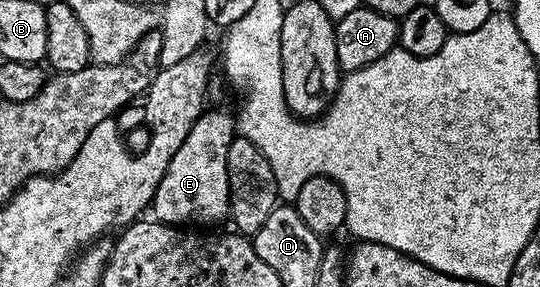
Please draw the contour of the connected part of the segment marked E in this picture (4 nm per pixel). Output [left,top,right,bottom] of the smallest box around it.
[152,109,236,228]

